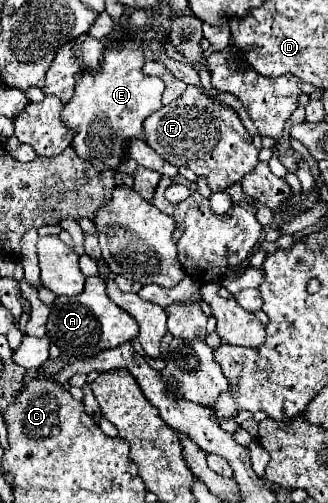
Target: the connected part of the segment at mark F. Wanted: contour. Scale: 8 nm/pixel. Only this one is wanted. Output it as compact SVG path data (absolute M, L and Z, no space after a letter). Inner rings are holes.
M188 86L178 100L162 106L144 120L144 132L150 148L154 148L172 166L190 168L196 176L208 182L212 192L226 190L240 182L242 176L252 172L258 164L258 150L238 114L230 106L206 96L198 86Z

